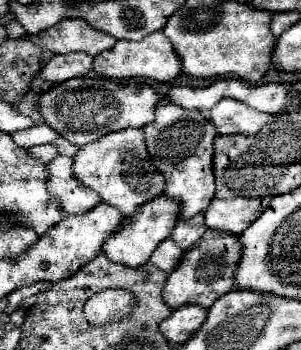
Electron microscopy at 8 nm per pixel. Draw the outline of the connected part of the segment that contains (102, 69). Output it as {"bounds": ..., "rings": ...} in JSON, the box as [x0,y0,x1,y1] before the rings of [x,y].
{"bounds":[94,32,182,82],"rings":[[[156,32],[154,36],[146,36],[142,42],[118,40],[114,48],[98,54],[94,58],[94,72],[104,78],[152,78],[156,82],[172,82],[182,74],[182,62],[174,52],[172,42],[162,34]]]}

